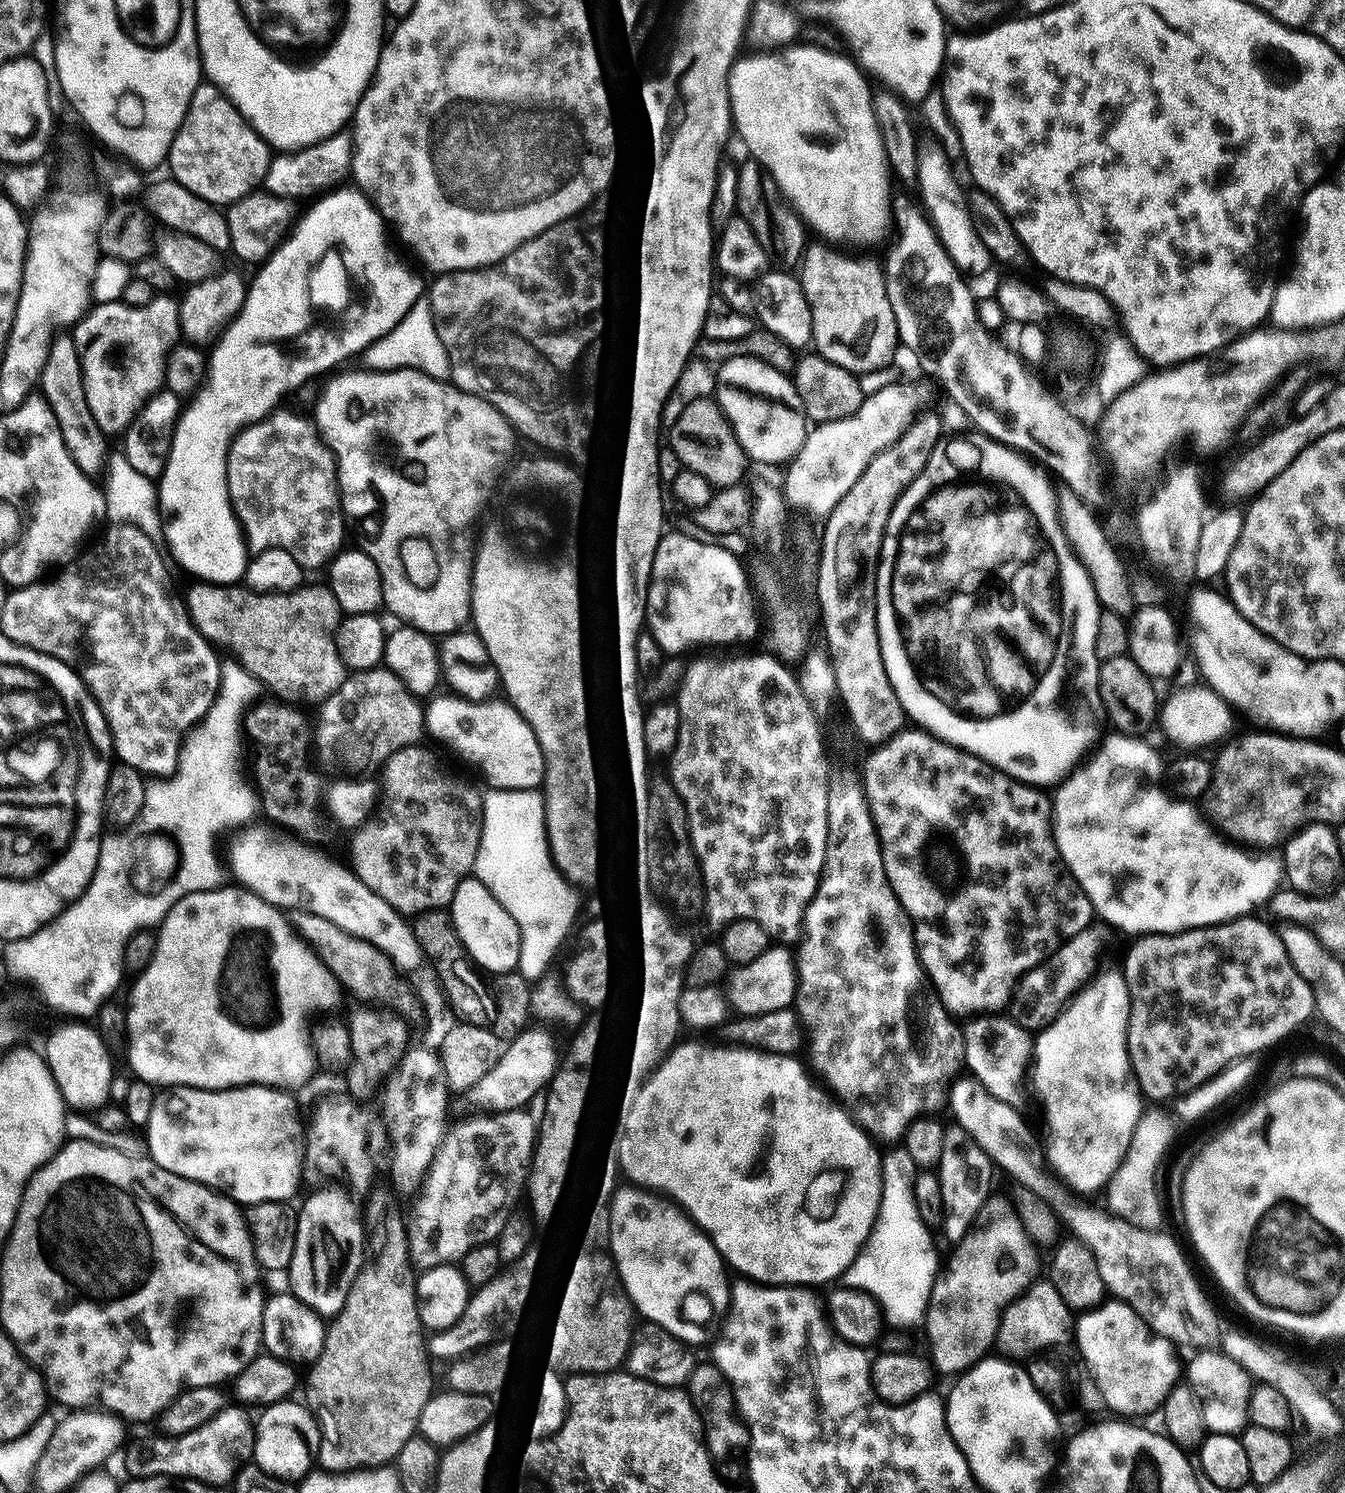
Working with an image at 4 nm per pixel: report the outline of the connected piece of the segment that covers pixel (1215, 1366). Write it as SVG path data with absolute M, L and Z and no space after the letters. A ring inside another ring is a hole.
M1200 1350L1192 1361L1186 1364L1186 1380L1202 1402L1202 1418L1209 1433L1221 1432L1227 1436L1239 1434L1250 1421L1250 1398L1254 1381L1241 1364L1234 1362L1223 1350ZM1189 1380L1189 1381L1188 1381Z

